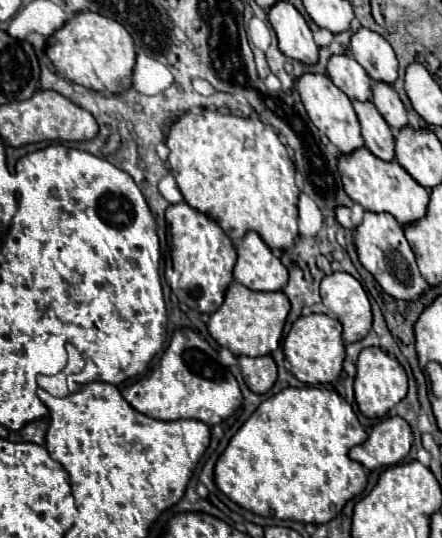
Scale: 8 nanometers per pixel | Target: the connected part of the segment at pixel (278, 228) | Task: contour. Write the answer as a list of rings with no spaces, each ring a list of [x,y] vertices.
[[[201,110],[199,114],[195,114],[195,112],[185,112],[185,114],[169,128],[167,146],[169,146],[169,150],[171,150],[171,154],[169,154],[169,168],[171,168],[171,172],[173,172],[175,180],[177,180],[177,186],[179,186],[179,190],[181,190],[185,202],[187,202],[191,208],[195,208],[195,210],[207,214],[209,218],[213,218],[213,220],[225,230],[225,234],[227,234],[231,240],[243,238],[245,232],[253,230],[253,232],[257,232],[257,234],[267,242],[269,248],[287,250],[287,248],[293,246],[293,242],[295,242],[295,238],[297,238],[297,196],[299,196],[299,188],[295,186],[295,166],[293,166],[293,160],[289,158],[287,148],[281,144],[277,132],[273,132],[273,128],[271,128],[269,124],[263,124],[263,122],[257,120],[257,118],[247,118],[247,120],[245,120],[245,118],[239,118],[239,116],[233,116],[233,114],[219,114],[219,112],[211,112],[211,110]]]

